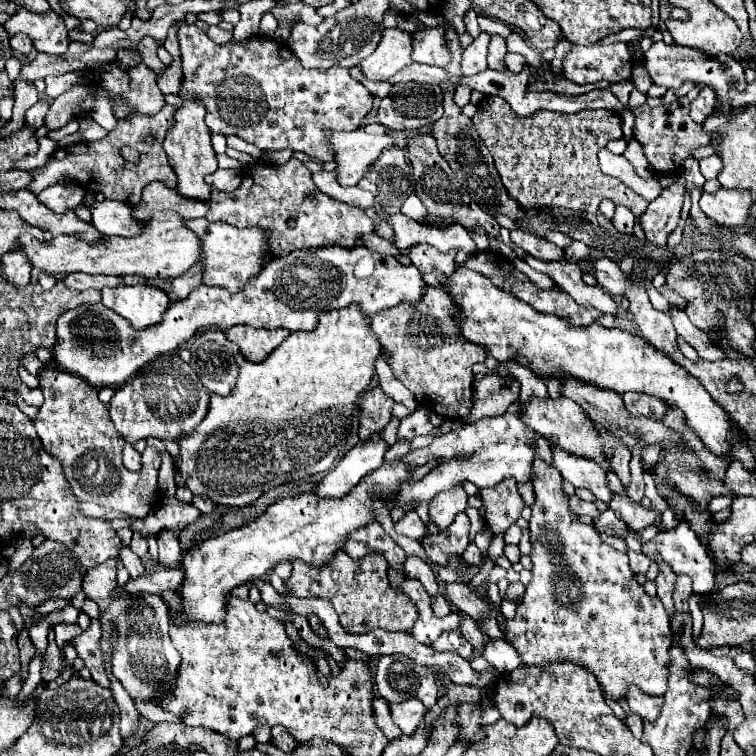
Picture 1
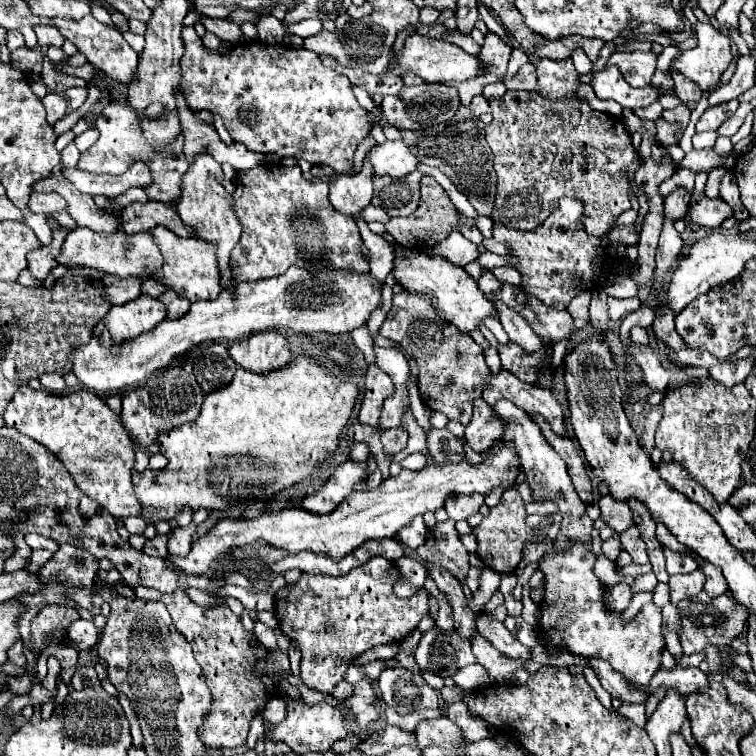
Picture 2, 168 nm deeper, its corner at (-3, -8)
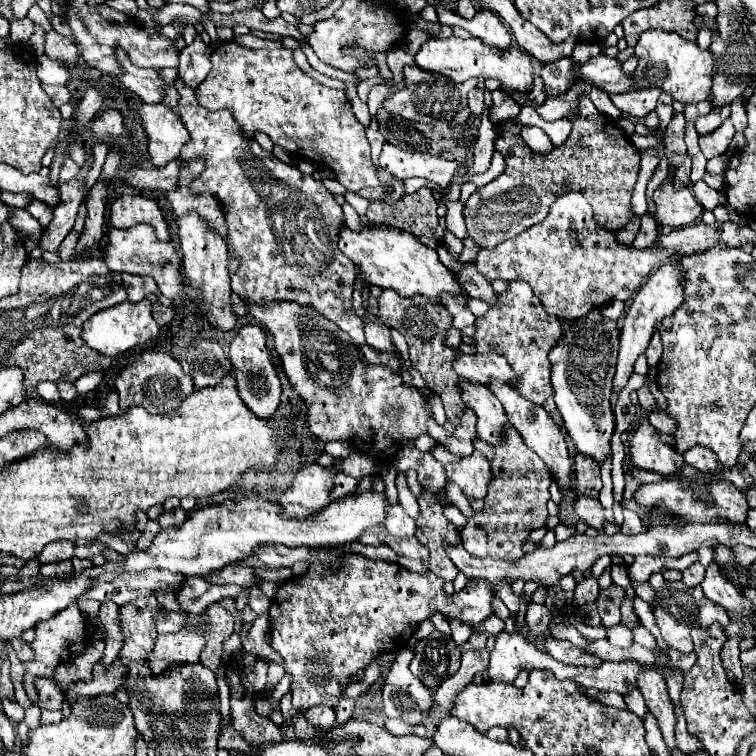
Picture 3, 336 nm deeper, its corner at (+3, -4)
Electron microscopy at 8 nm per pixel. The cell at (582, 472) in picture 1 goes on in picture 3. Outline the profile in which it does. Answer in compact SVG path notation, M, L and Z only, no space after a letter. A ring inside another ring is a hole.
M491 380L489 384L491 392L499 398L499 402L503 404L507 416L509 416L509 422L519 430L519 434L523 436L525 444L537 454L541 456L541 460L551 468L551 474L553 474L553 480L561 486L561 488L569 488L573 482L573 460L569 456L569 450L567 450L567 444L565 444L565 436L563 432L559 430L559 426L551 420L551 416L543 410L543 406L537 406L537 404L531 404L527 398L523 398L519 392L515 392L513 386L509 384L503 384L501 380Z

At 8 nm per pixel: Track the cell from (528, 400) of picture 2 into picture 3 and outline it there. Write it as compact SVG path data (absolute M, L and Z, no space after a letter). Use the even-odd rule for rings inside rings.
M459 354L459 360L455 360L455 372L477 384L489 384L491 376L513 384L517 380L513 368L503 360L499 354Z

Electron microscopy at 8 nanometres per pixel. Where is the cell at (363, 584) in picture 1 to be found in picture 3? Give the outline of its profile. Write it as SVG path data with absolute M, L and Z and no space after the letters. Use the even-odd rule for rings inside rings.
M361 554L347 556L347 564L343 564L339 572L323 572L319 564L309 564L309 570L303 576L295 576L283 582L271 600L269 628L273 650L283 656L285 670L293 674L293 706L311 708L325 704L335 708L341 692L351 682L351 676L371 664L377 654L403 650L419 622L427 620L433 612L441 612L445 618L459 618L471 626L485 620L493 612L489 604L493 586L489 580L469 580L461 592L451 596L443 592L443 582L445 580L435 574L415 574L399 564L371 560Z

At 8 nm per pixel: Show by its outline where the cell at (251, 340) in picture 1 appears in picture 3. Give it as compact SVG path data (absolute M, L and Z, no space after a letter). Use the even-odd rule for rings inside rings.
M255 324L243 326L229 346L229 358L235 370L235 380L243 402L251 406L255 416L271 416L281 404L281 380L277 376L275 362L267 350L267 334Z

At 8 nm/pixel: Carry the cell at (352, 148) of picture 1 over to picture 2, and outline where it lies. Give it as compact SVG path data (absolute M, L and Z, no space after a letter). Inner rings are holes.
M401 140L383 142L369 150L369 158L375 174L401 178L417 168L417 158L409 152L409 148Z

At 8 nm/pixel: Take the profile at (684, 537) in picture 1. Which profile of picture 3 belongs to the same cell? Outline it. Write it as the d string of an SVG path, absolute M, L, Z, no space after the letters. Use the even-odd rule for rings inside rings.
M711 562L707 566L707 572L705 572L705 580L701 582L701 588L705 592L705 596L721 606L725 606L731 614L741 614L745 618L749 618L749 610L751 606L743 600L743 596L739 596L739 590L731 584L731 580L721 572L719 564Z

